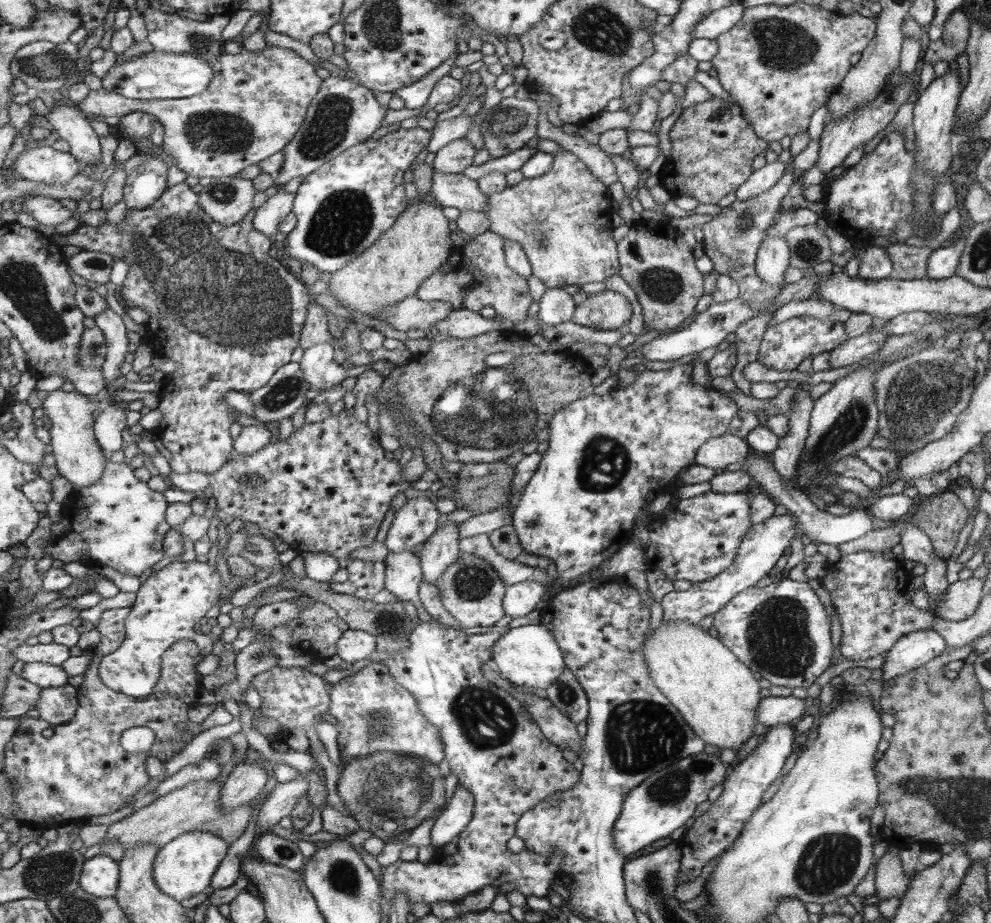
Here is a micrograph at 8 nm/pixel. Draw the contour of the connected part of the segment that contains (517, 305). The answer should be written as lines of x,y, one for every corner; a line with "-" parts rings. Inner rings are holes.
490,230
472,237
474,239
468,243
460,241
459,244
455,245
447,261
421,284
420,290
416,292
418,298
426,302
449,302
453,304
454,309
464,308
474,312
478,312
484,306
492,306
496,316
516,323
527,318
528,307
533,302
533,296
531,295
527,278
510,268
508,261
505,259
504,246
506,238
-
461,290
467,292
464,301
462,301

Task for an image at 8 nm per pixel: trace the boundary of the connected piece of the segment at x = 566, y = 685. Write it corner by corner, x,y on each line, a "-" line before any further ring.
566,666
556,683
546,689
547,699
567,716
572,722
584,722
589,715
589,701
582,689
582,684
576,680
574,673

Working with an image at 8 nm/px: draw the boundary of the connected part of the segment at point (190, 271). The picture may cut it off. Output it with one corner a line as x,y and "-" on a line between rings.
184,181
174,186
169,186
161,194
161,198
149,208
144,209
128,209
124,220
119,225
105,222
102,226
92,228
85,224
80,225
74,232
66,235
56,233
51,236
52,239
57,240
63,245
73,244
78,246
82,251
98,251
103,252
113,257
116,256
129,265
129,273
127,279
118,289
118,296
124,298
124,304
129,307
140,307
149,314
149,320
146,323
148,336
146,341
154,346
156,353
161,357
169,358
177,363
177,369
173,373
168,374
168,378
174,384
174,390
170,396
159,397
158,409
162,413
162,420
157,428
153,431
154,436
162,438
163,445
172,453
170,459
170,468
178,474
186,474
188,472
207,472
212,474
222,469
226,463
229,462
232,456
232,436
228,432
228,428
236,422
236,415
230,416
228,408
226,408
226,392
236,390
236,392
244,392
250,394
257,391
259,388
265,387
266,383
278,372
282,367
292,358
294,348
298,346
298,338
300,338
300,330
305,323
305,316
307,313
307,306
310,304
310,294
308,288
304,286
304,282
300,282
294,274
290,274
280,262
278,257
270,258
268,250
272,246
272,242
266,238
265,234
254,229
253,220
256,209
252,209
241,222
238,222
230,227
218,224
212,221
204,211
199,203
198,193
192,192
190,186

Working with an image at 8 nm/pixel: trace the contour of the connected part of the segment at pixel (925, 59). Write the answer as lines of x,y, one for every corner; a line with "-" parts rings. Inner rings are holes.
962,10
954,11
946,19
945,32
940,40
931,41
928,49
922,52
920,66
938,60
954,61
967,47
971,22

